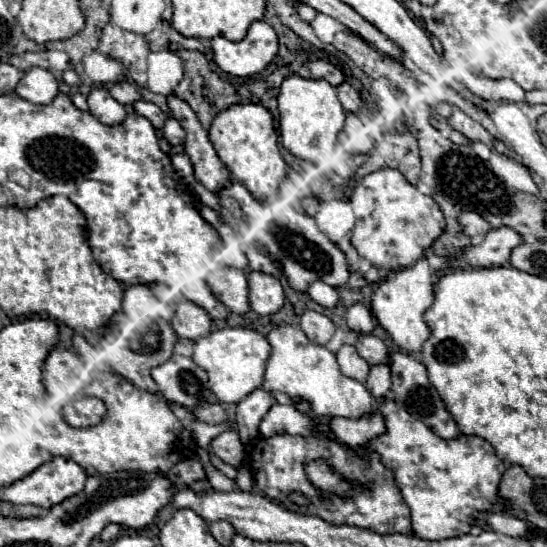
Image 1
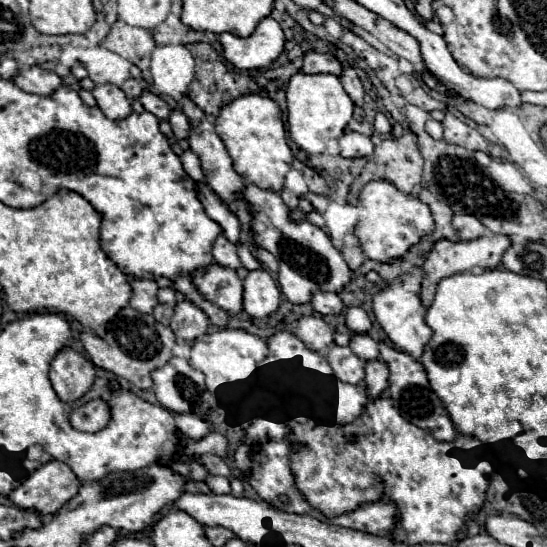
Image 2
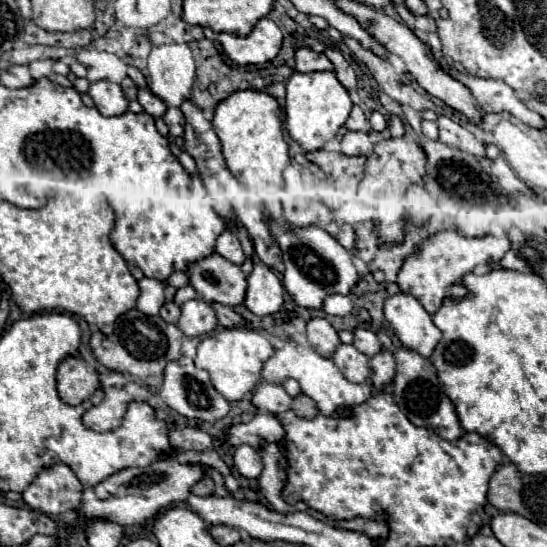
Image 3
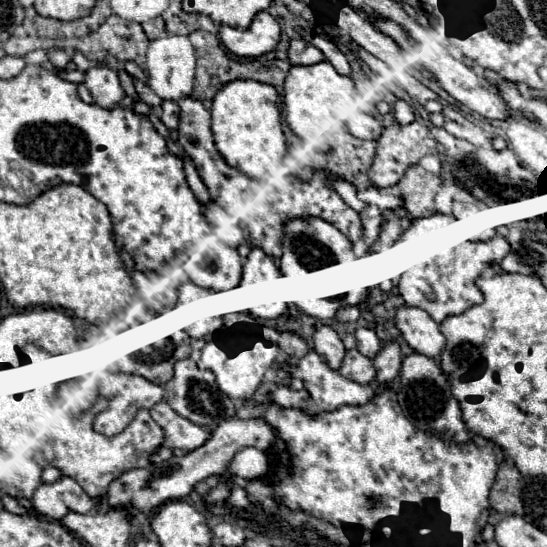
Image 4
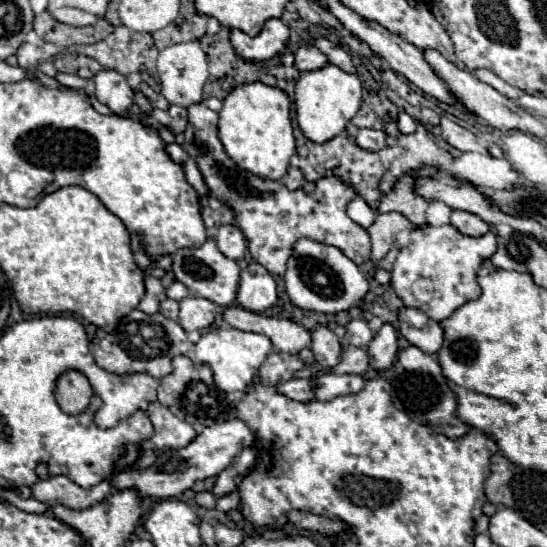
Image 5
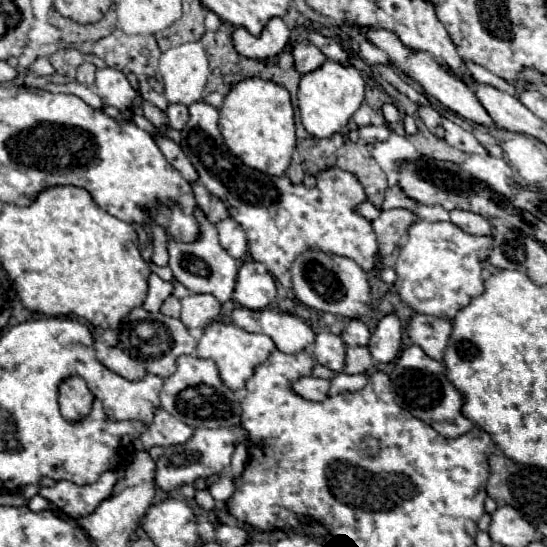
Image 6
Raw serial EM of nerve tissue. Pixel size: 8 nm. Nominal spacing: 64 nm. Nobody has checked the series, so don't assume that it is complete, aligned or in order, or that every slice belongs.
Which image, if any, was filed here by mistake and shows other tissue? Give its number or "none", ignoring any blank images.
none

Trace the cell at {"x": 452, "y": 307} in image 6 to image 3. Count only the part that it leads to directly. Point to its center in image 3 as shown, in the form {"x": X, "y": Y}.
{"x": 436, "y": 272}

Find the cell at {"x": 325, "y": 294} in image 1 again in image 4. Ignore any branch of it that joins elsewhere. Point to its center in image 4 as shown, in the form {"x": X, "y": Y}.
{"x": 348, "y": 313}

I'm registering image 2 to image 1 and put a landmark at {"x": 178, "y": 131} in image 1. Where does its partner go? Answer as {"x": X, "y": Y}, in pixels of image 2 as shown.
{"x": 183, "y": 127}

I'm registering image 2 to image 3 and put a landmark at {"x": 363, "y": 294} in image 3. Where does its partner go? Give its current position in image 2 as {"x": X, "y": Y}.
{"x": 359, "y": 294}

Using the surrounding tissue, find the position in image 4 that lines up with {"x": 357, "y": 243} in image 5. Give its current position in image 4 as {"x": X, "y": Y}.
{"x": 356, "y": 225}

